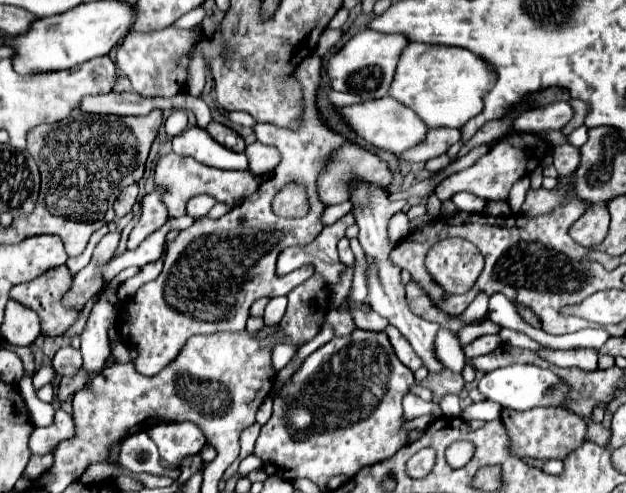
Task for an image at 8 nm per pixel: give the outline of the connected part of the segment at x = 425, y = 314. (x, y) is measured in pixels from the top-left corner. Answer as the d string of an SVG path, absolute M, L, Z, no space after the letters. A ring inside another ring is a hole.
M409 281L409 285L407 285L407 305L415 315L419 315L427 321L435 321L437 325L447 327L451 331L459 331L463 327L463 323L459 323L455 317L451 317L451 315L443 313L439 307L435 307L433 301L429 299L429 295L425 291L421 291L421 287L415 281Z

